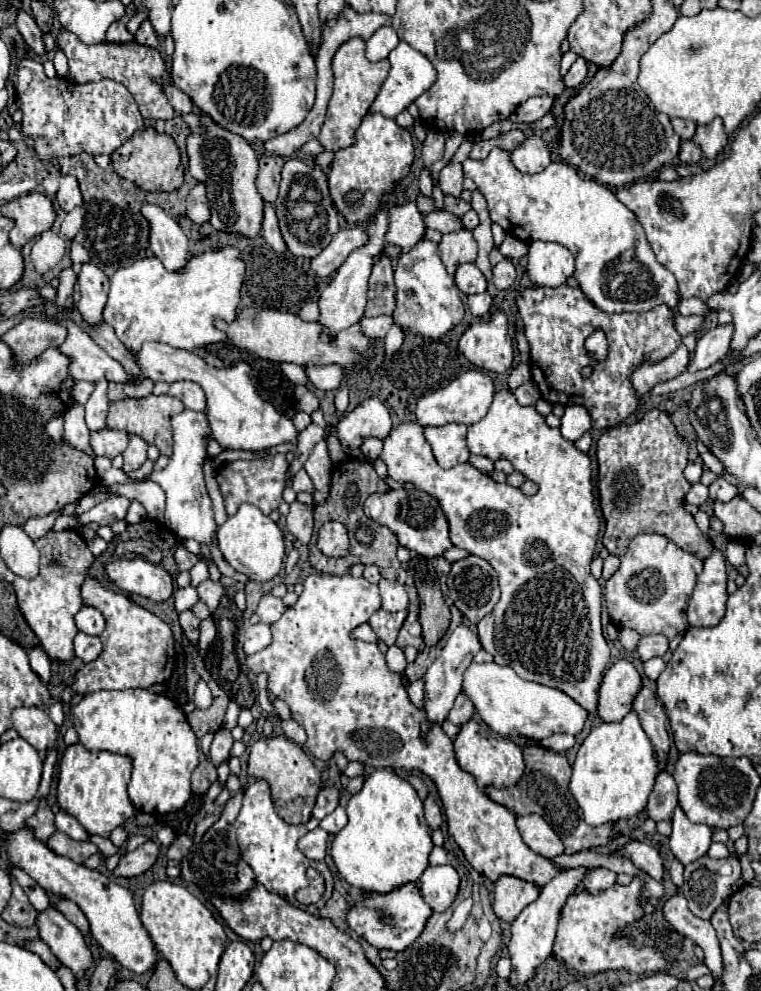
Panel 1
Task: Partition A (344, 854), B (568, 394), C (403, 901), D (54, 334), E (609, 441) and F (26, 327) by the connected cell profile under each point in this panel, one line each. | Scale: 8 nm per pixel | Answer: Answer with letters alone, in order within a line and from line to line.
A
B
C
D F
E

